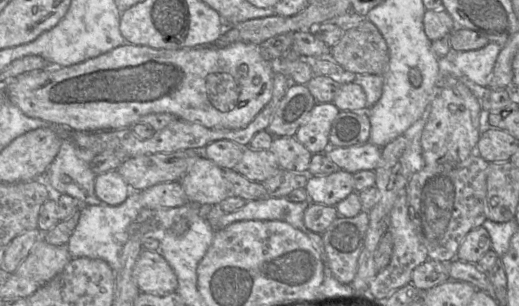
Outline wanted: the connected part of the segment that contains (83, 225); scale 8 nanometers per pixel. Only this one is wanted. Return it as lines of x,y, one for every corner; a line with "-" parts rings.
131,190
127,199
123,203
116,206
111,206
108,204
89,205
81,203
78,208
79,210
81,210
81,215
78,224
76,225
68,241
68,249
72,258
88,257
88,258
103,259
114,270
114,278
115,278
115,270
119,268
120,254
122,248
130,237
128,233
128,227
132,222
142,217
143,207
141,206
140,203
140,195
141,191

